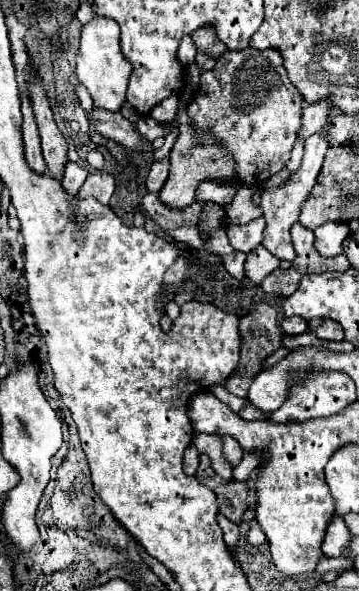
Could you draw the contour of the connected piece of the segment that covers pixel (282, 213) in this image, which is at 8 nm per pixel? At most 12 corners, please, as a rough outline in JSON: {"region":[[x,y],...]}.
{"region":[[325,127],[305,139],[297,173],[261,197],[263,245],[293,261],[289,237],[325,151]]}

